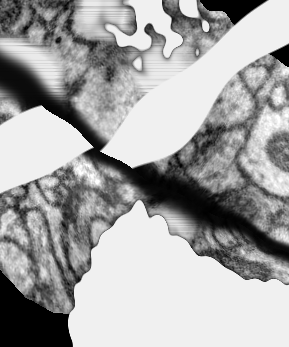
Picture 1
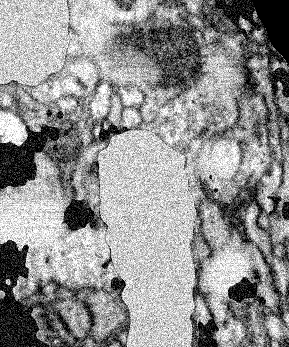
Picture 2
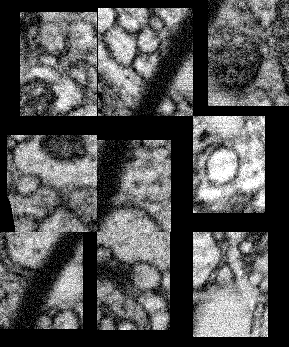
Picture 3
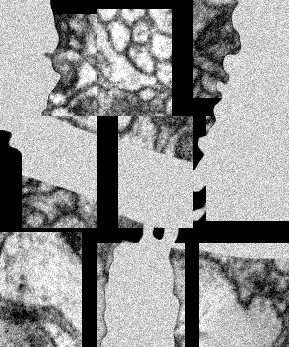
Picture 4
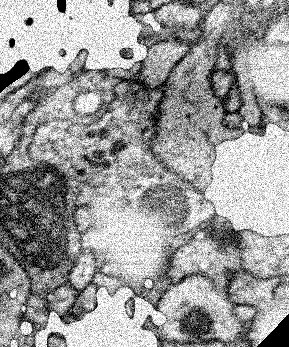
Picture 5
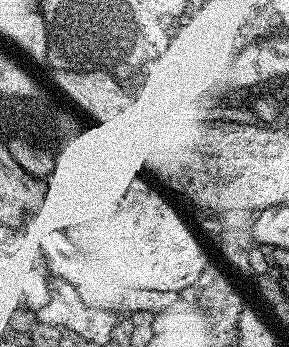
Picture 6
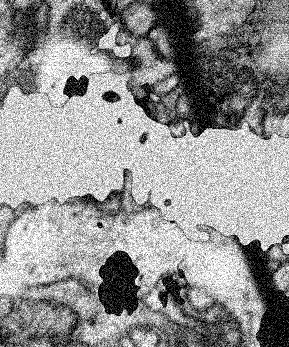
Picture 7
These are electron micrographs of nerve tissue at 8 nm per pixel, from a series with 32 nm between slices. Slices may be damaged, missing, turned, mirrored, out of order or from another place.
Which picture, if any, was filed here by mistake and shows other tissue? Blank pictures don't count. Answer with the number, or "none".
6

